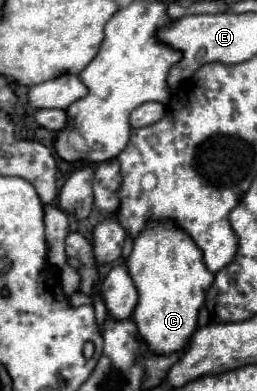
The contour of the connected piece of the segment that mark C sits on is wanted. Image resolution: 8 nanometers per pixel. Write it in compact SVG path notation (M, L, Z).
M148 221L146 229L134 239L134 249L126 265L138 289L138 305L132 317L140 337L154 353L168 355L182 349L196 331L198 311L206 289L214 281L214 273L204 265L200 247L174 221Z

